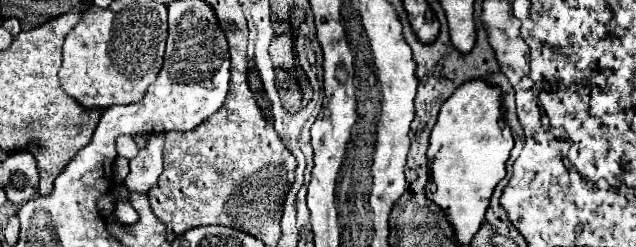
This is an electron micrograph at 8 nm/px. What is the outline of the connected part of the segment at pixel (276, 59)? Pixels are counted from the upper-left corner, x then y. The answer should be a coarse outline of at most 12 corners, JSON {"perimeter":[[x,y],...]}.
{"perimeter":[[290,34],[274,36],[270,58],[276,68],[294,68]]}

